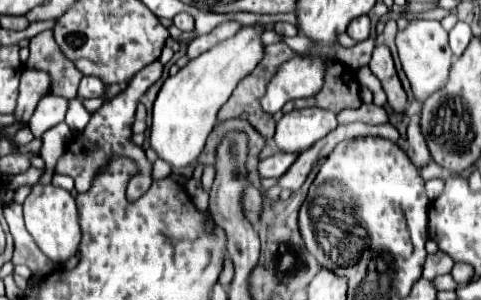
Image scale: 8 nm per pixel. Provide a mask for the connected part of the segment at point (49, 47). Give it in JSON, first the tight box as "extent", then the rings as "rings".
{"extent":[27,31,83,99],"rings":[[[43,31],[31,39],[29,45],[29,59],[27,65],[33,69],[43,69],[51,75],[53,87],[51,91],[55,95],[73,99],[77,95],[79,81],[83,73],[59,51],[59,45],[53,39],[53,31]]]}

